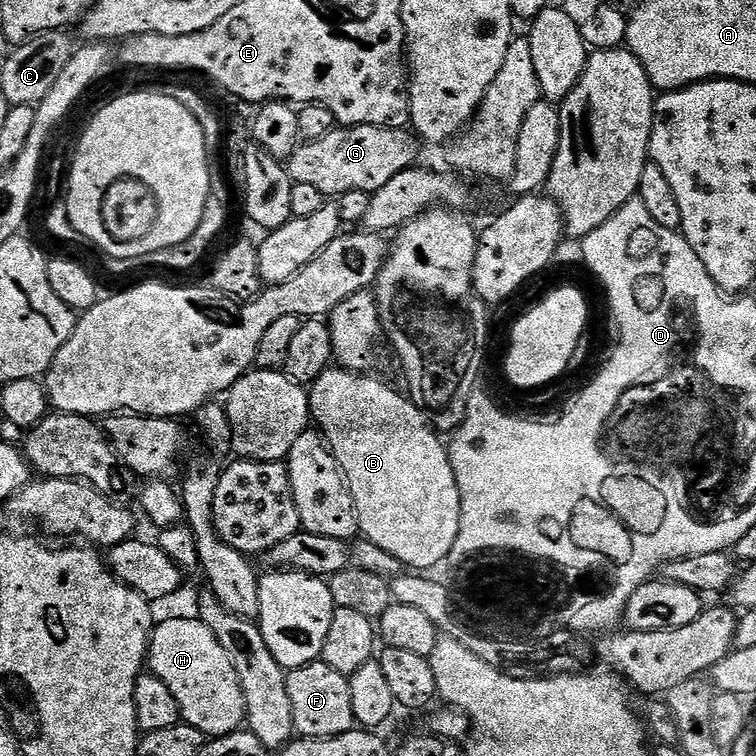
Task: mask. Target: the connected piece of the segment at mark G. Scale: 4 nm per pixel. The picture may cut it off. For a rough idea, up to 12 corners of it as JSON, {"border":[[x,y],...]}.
{"border":[[338,126],[286,161],[326,198],[413,167],[415,131]]}

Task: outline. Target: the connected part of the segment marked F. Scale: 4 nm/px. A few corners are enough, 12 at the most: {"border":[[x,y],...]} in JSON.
{"border":[[323,659],[287,673],[295,735],[357,727],[347,676]]}

